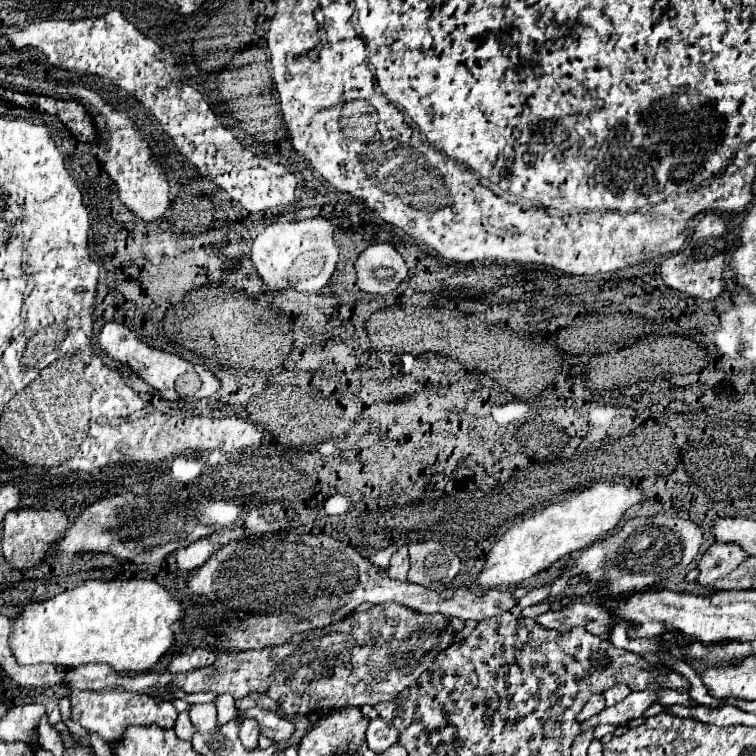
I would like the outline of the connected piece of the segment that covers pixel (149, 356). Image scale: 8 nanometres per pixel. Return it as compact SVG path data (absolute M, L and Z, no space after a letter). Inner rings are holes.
M119 322L105 324L101 334L99 334L99 344L101 344L101 350L105 354L109 354L111 358L115 358L123 364L129 364L131 370L137 372L147 384L151 384L161 394L161 398L165 398L165 400L181 400L181 398L201 400L201 398L213 396L221 386L221 380L211 370L207 370L199 364L191 364L173 352L159 350L159 348L145 344L125 324L119 324Z

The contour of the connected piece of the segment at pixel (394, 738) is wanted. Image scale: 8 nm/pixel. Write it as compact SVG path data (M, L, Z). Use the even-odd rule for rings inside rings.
M375 718L367 728L367 744L373 752L385 752L389 746L399 742L399 732L383 722L383 718Z

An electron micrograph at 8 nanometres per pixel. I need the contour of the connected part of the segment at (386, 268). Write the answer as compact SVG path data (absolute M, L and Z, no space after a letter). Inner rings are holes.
M373 244L365 248L355 262L355 270L361 290L381 294L393 292L408 274L403 258L391 244Z

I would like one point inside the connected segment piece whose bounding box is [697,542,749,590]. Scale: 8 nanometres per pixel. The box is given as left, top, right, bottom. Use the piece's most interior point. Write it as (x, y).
(719, 559)

